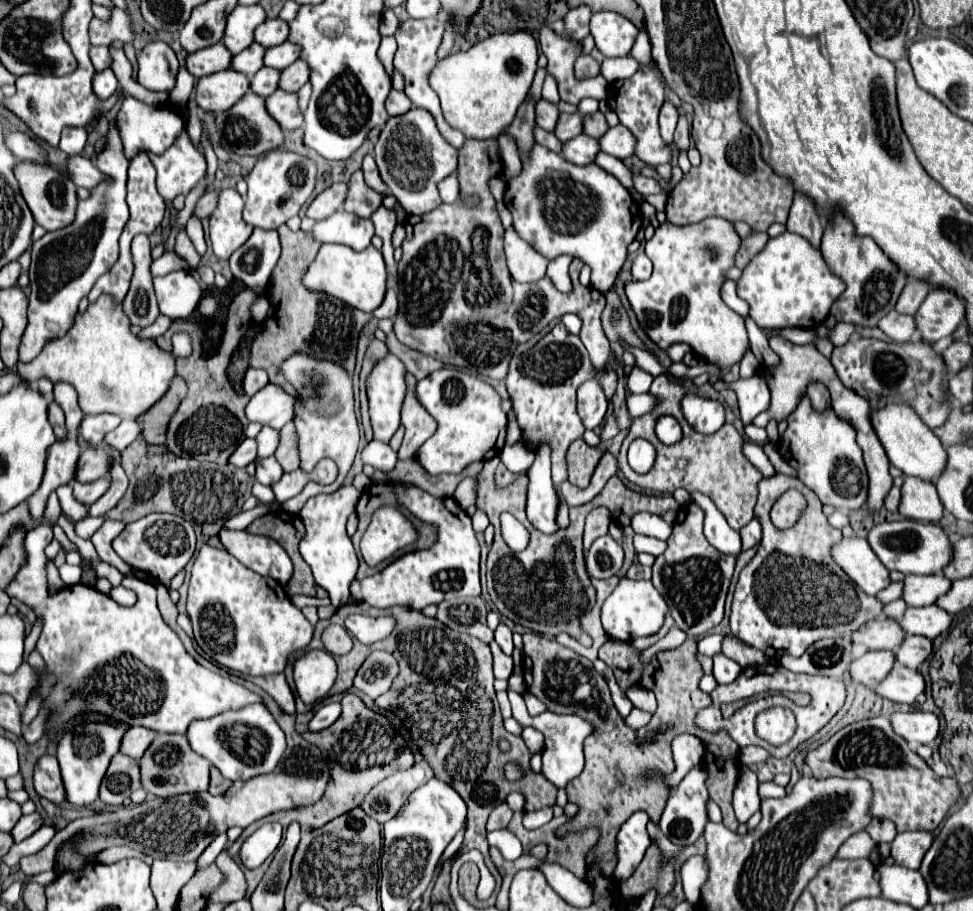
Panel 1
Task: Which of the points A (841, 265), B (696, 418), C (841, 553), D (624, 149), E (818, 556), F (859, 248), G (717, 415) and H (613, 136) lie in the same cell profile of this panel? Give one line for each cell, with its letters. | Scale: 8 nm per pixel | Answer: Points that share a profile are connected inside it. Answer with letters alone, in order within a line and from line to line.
A F
B G
C
D H
E

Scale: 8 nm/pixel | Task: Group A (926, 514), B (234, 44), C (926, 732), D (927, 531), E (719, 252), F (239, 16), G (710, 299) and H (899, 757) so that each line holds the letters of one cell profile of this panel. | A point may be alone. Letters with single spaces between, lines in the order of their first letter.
A
B F
C
D
E G
H

